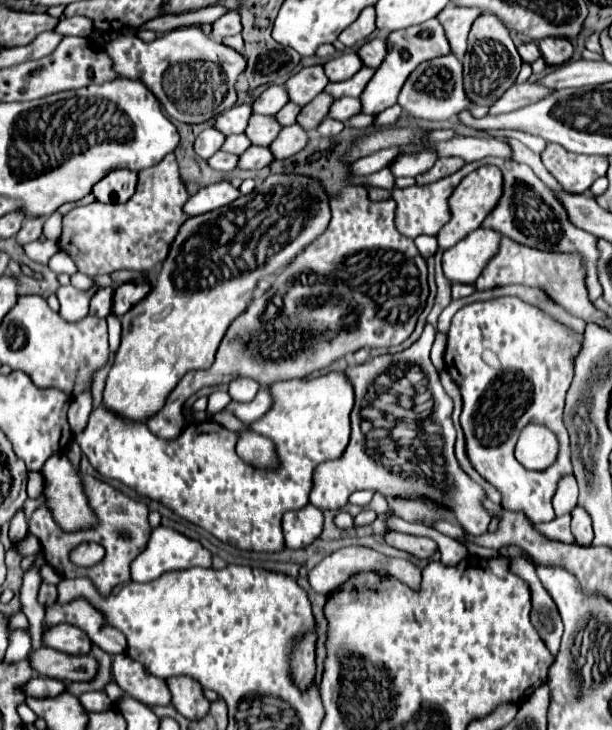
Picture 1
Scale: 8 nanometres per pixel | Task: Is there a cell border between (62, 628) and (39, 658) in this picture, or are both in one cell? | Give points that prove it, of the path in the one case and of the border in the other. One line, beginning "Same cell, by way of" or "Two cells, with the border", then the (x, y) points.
Two cells, with the border (44, 644), (47, 647), (51, 647), (51, 649), (56, 649), (57, 651), (61, 651), (61, 653), (68, 653), (69, 655), (90, 654)

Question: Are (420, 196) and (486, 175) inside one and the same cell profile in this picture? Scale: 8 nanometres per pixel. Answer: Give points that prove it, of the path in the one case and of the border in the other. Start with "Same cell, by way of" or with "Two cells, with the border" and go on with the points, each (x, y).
Two cells, with the border (436, 236), (443, 228), (443, 225), (450, 219), (448, 200), (453, 194), (455, 187), (469, 173), (475, 172), (479, 167), (488, 164)

